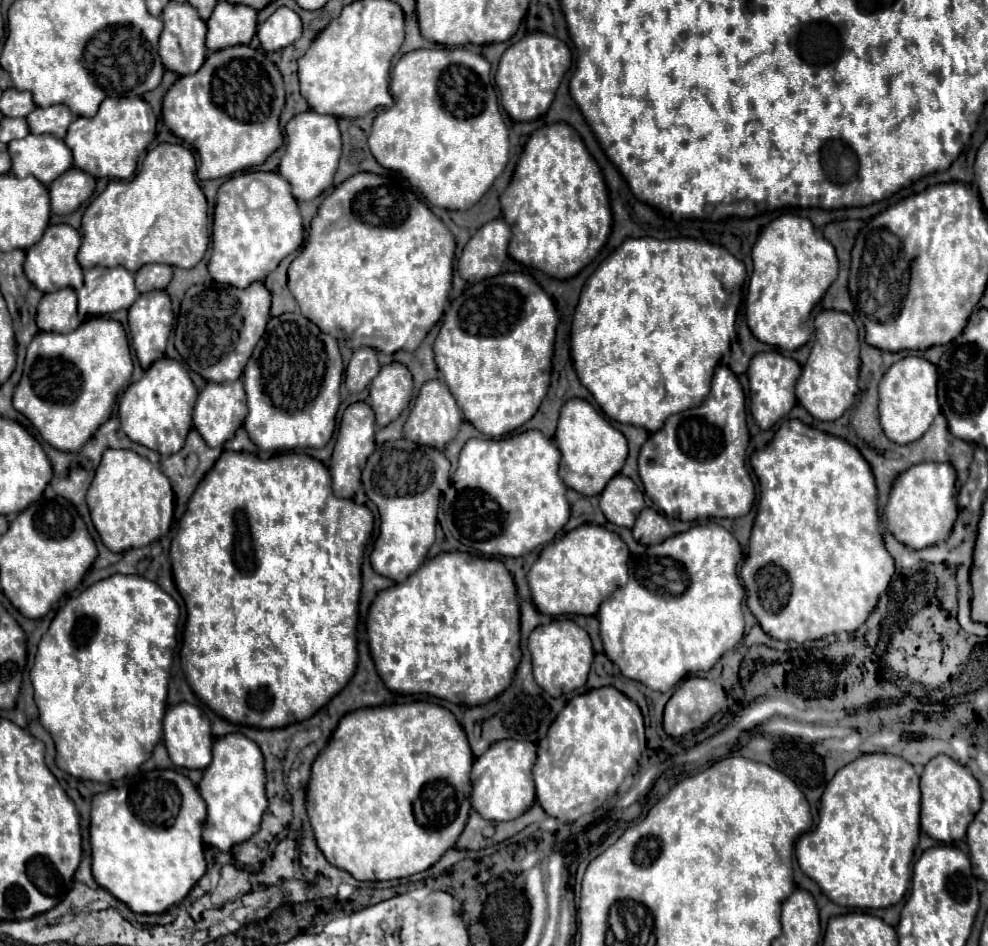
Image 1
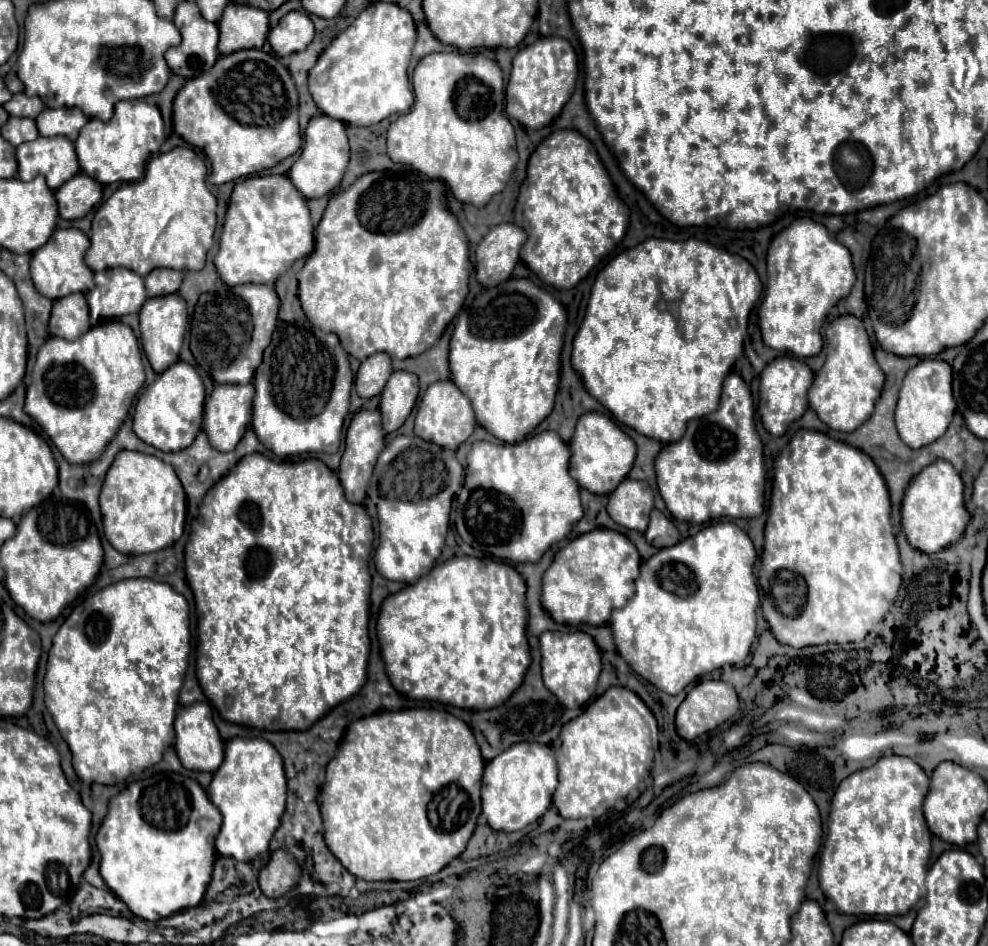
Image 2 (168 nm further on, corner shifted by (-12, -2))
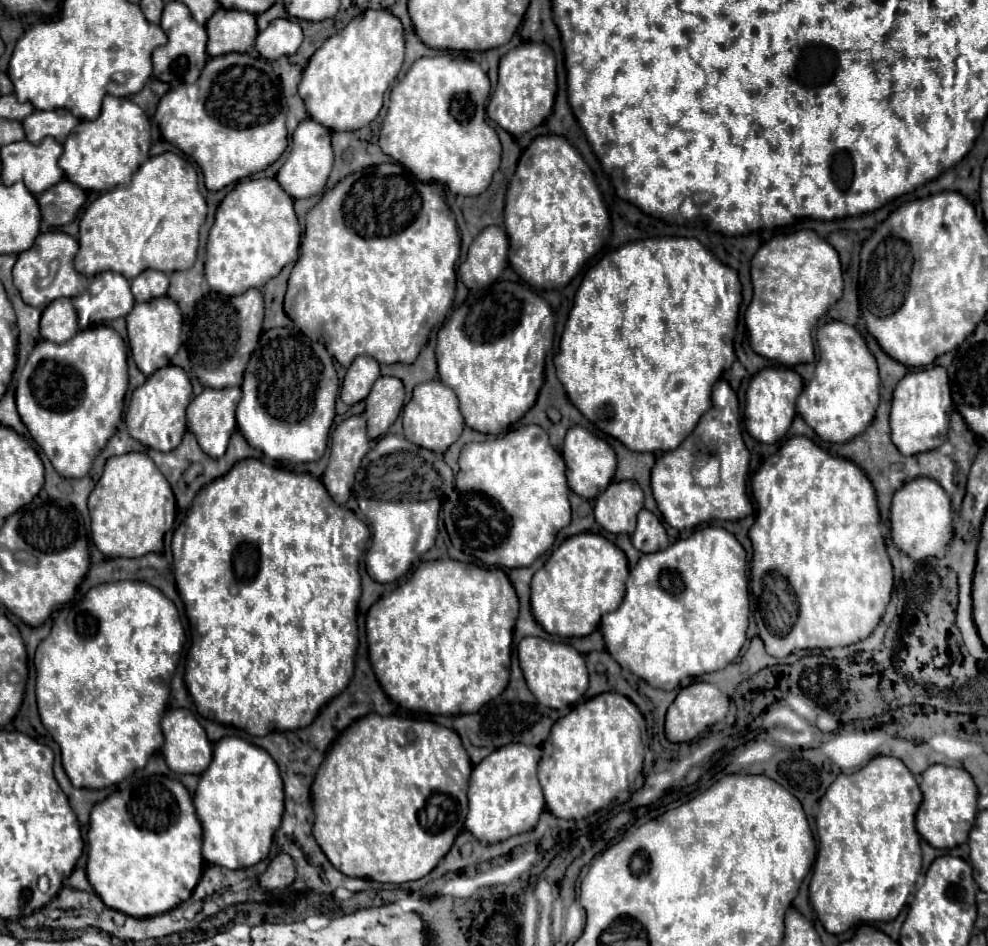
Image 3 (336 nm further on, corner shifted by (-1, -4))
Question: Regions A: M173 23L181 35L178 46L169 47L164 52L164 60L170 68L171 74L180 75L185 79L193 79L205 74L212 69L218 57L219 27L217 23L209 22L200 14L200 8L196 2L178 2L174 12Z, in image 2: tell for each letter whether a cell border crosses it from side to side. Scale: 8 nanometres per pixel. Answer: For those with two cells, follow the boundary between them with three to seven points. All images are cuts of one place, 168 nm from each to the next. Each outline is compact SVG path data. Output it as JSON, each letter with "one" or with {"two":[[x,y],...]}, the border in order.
{"A":"one"}

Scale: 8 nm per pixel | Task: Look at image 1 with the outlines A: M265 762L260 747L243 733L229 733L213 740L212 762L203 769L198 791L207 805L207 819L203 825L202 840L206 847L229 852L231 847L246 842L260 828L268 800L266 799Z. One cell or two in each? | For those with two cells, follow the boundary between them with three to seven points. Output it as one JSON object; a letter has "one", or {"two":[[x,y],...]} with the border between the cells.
{"A":"one"}

